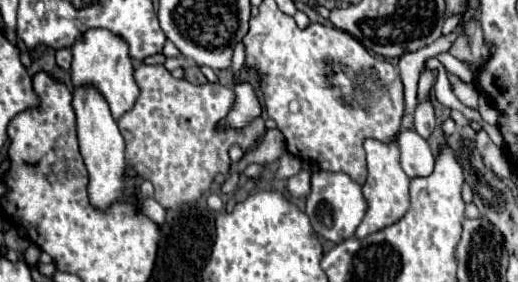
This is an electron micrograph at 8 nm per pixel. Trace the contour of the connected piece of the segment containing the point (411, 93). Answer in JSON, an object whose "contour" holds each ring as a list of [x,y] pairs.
{"contour":[[[461,24],[455,32],[451,32],[449,36],[443,36],[439,38],[437,42],[433,42],[431,46],[425,46],[417,52],[409,52],[409,54],[403,54],[401,60],[399,60],[399,72],[401,72],[401,80],[403,80],[403,86],[405,86],[405,116],[403,116],[403,122],[401,122],[401,130],[409,130],[413,128],[413,112],[415,112],[415,106],[417,106],[417,80],[419,80],[419,74],[423,72],[423,66],[429,58],[441,54],[441,52],[447,52],[453,44],[453,40],[457,38],[461,30]]]}

